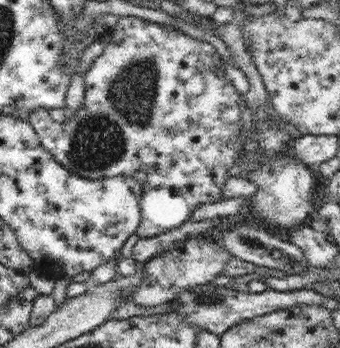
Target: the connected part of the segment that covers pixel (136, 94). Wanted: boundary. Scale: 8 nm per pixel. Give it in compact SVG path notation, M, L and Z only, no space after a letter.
M125 16L118 21L114 29L114 38L112 42L104 49L104 52L94 59L90 69L86 72L86 98L84 107L77 114L68 118L63 124L63 137L47 137L43 139L45 149L56 157L56 160L69 171L77 173L81 177L99 180L109 179L115 176L129 176L137 181L142 188L142 195L139 201L140 223L136 233L140 238L155 237L165 231L170 231L190 219L191 213L202 204L210 202L219 202L221 187L228 181L233 172L233 161L237 157L239 144L233 144L231 135L235 133L240 121L239 99L241 95L236 91L224 73L221 57L212 44L206 41L191 38L183 32L178 32L172 27L162 26L142 20L135 16Z

